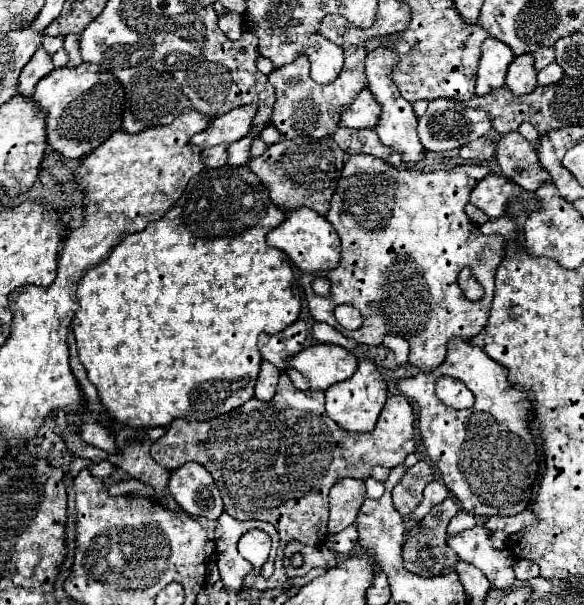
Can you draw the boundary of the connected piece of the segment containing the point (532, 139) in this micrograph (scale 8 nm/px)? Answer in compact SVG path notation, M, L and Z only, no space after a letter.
M523 123L519 126L518 132L534 147L539 143L539 132L529 123Z

